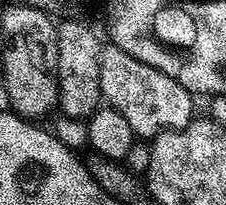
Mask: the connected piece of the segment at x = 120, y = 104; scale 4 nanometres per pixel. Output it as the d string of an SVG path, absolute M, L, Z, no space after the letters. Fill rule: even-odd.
M114 46L104 47L101 54L101 90L103 100L125 117L125 122L129 122L129 126L139 138L154 138L160 132L169 131L170 128L184 128L193 119L191 112L193 96L185 90L185 86L173 82L169 74L161 74L161 70L153 70L153 66L145 66L145 62L137 62L137 58L125 54L125 50Z

